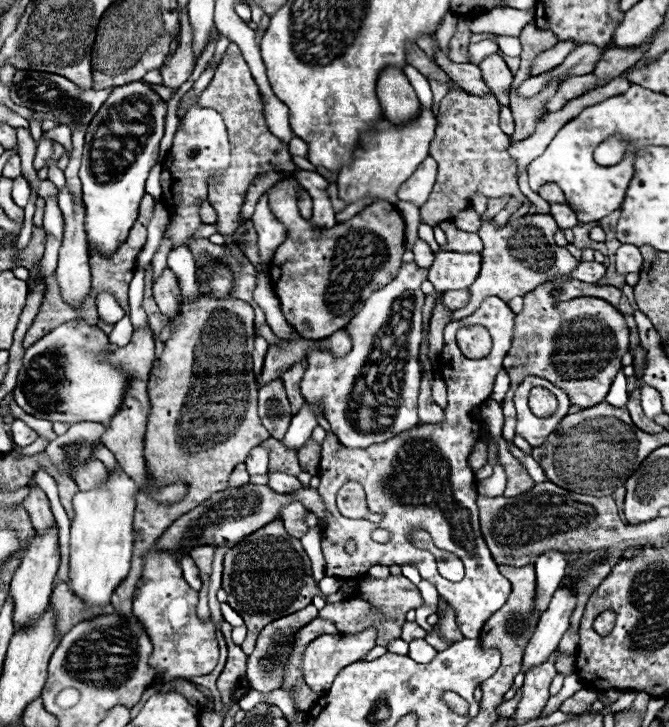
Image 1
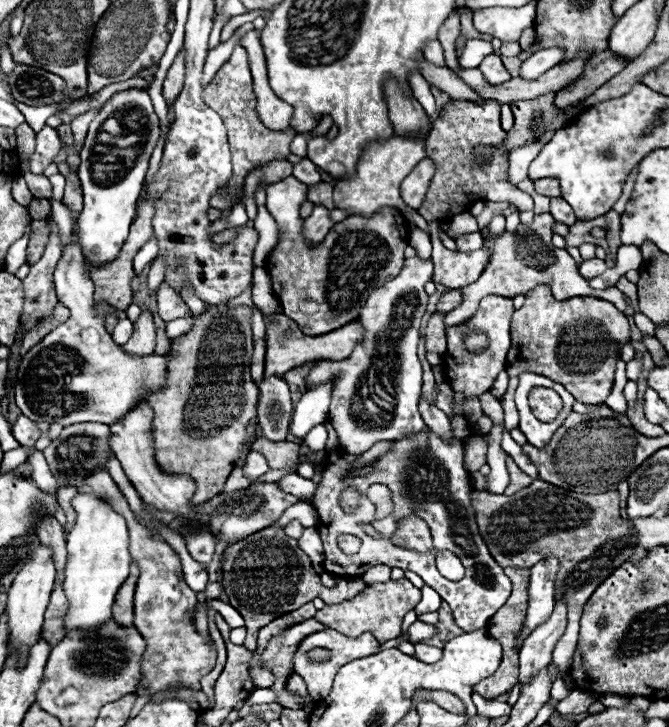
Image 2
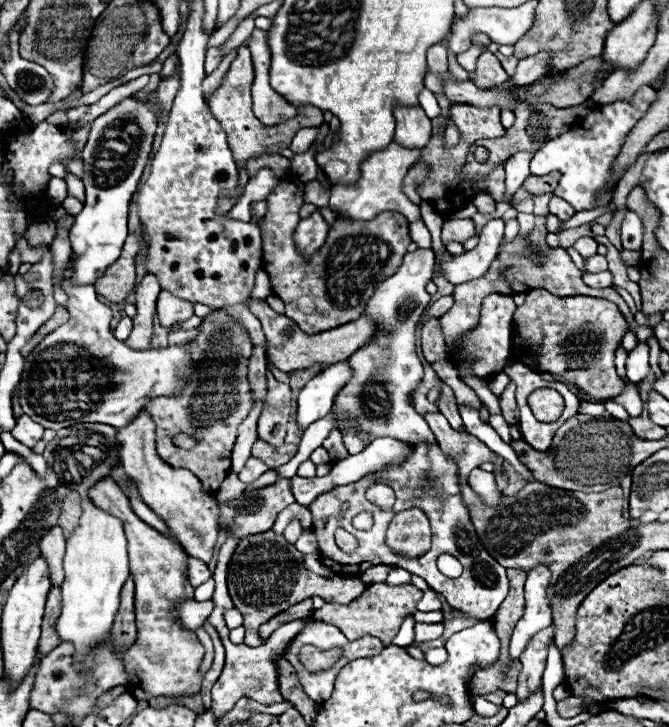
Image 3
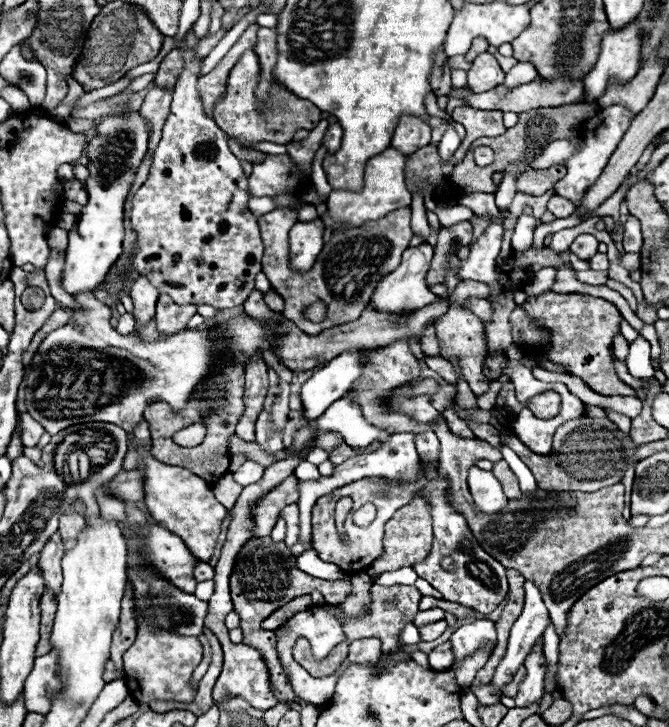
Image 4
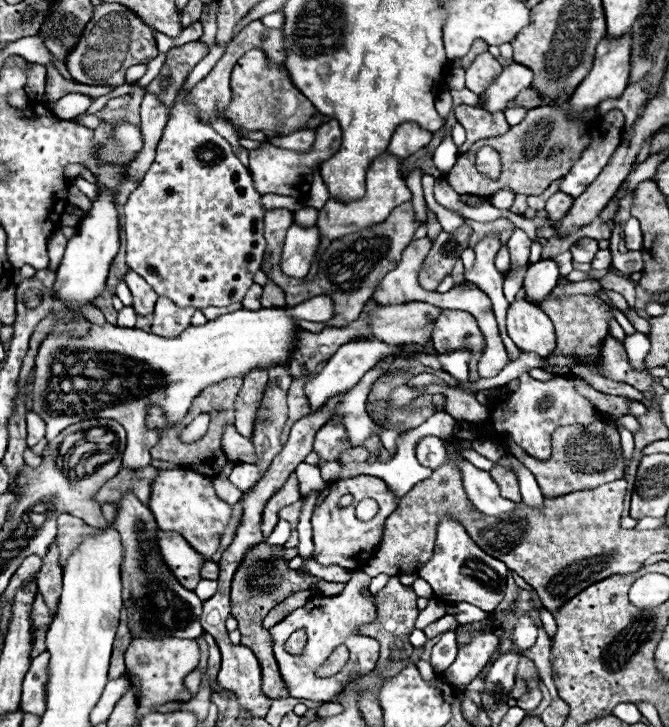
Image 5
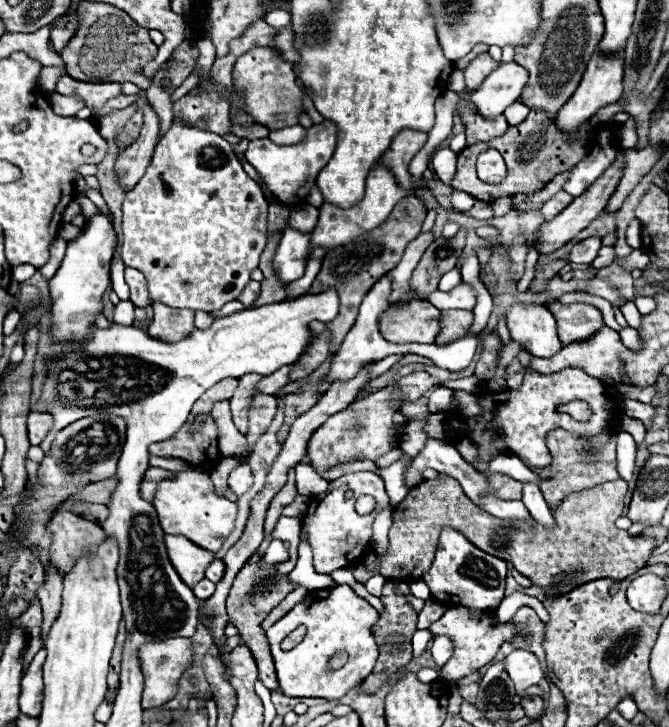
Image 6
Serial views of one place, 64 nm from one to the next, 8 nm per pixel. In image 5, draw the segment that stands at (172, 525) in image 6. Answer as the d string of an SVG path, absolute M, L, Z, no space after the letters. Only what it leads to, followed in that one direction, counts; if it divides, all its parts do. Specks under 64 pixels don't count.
M156 468L158 476L152 482L152 492L148 508L152 510L158 528L168 532L178 532L186 542L204 558L210 558L220 544L220 534L226 528L226 522L232 516L232 506L222 502L214 494L212 480L190 472L186 468Z

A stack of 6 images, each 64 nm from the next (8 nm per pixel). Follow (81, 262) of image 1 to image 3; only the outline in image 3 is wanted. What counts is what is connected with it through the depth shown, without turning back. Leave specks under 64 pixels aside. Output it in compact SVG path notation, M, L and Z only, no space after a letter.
M70 254L70 262L68 262L68 268L62 270L60 274L60 288L68 294L68 302L66 302L66 308L70 312L70 320L66 324L62 324L60 328L56 328L54 332L50 332L24 360L24 372L22 372L22 378L20 378L20 384L16 388L16 394L18 394L18 402L24 410L24 414L28 414L32 420L36 420L38 424L42 424L44 428L54 428L54 430L60 430L60 428L66 428L66 426L74 426L74 424L84 424L84 422L100 422L100 424L110 424L110 426L118 426L122 428L124 424L128 424L132 418L136 418L136 414L146 406L146 402L150 398L156 398L156 396L172 396L176 392L182 390L182 386L186 384L184 378L180 378L180 374L188 374L192 370L192 358L190 358L190 348L188 348L188 342L186 344L176 344L176 346L168 346L168 348L162 348L162 350L132 350L128 348L124 342L116 340L110 332L110 308L106 304L102 304L94 292L94 286L92 284L72 284L72 258L74 254Z

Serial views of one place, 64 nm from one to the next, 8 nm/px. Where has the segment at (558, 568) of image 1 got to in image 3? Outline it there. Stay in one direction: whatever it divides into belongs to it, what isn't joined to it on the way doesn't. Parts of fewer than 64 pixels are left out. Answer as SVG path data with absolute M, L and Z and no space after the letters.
M536 566L528 572L526 580L526 610L520 622L514 628L512 640L510 640L510 656L518 658L520 652L526 648L532 634L536 634L540 628L546 628L552 624L552 608L548 600L548 584L550 584L550 568L548 566Z

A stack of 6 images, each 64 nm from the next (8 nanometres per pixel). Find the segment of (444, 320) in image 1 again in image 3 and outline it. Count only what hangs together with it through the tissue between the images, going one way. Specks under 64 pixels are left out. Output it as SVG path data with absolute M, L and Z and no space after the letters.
M430 318L422 326L422 352L430 364L446 358L446 342L444 342L438 318Z

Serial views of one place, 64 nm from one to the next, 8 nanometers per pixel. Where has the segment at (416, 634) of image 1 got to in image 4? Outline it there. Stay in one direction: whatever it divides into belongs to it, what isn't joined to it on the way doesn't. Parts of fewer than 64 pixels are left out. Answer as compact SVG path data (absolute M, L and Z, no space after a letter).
M438 620L434 624L426 624L426 626L418 626L418 632L420 632L420 638L422 640L436 640L444 630L446 630L446 620Z

